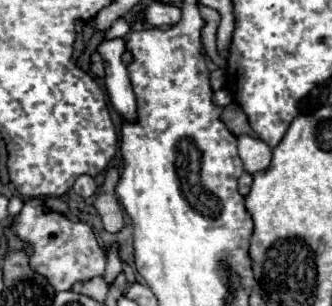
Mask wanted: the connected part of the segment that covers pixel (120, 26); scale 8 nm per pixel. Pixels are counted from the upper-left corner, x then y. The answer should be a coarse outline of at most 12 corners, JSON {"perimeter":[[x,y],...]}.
{"perimeter":[[119,18],[107,32],[105,38],[125,38],[129,24]]}

